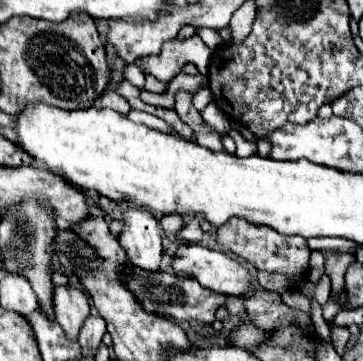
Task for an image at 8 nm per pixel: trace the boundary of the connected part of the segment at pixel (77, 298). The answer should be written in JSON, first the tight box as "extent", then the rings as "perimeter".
{"extent":[54,286,90,340],"perimeter":[[[56,286],[54,312],[56,312],[56,322],[62,326],[62,330],[66,330],[66,338],[76,340],[82,322],[90,314],[88,296],[82,290],[74,290],[72,286]]]}

